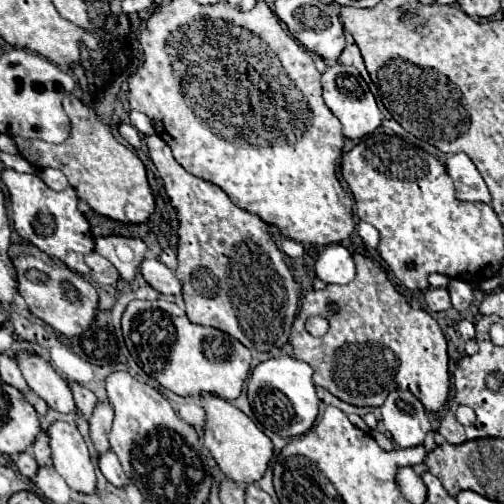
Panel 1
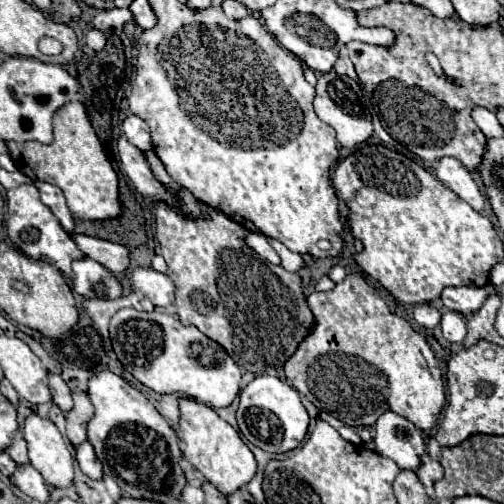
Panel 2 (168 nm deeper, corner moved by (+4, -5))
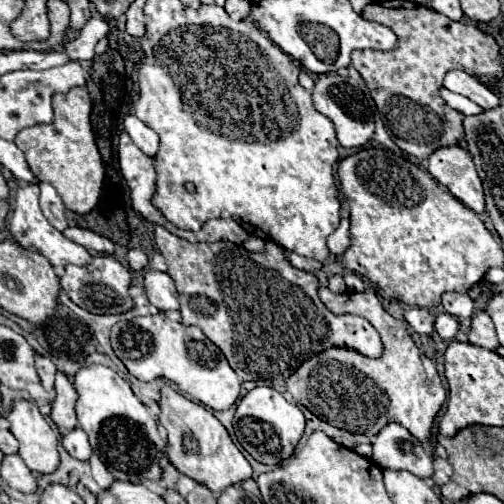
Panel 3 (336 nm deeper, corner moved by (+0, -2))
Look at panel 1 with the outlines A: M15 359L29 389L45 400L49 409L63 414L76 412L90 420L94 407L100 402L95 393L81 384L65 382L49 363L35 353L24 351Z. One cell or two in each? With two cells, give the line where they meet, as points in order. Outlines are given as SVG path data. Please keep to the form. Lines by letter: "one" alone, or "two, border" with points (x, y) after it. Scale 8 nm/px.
A: two, border (69, 384), (72, 398), (78, 412)

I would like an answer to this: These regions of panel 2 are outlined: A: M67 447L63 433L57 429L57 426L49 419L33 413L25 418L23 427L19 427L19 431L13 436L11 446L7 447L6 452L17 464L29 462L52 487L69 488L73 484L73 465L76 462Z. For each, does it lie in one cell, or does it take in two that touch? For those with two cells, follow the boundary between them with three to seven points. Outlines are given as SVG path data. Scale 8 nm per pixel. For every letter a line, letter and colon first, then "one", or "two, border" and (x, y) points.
A: two, border (19, 430), (26, 443), (29, 461)

